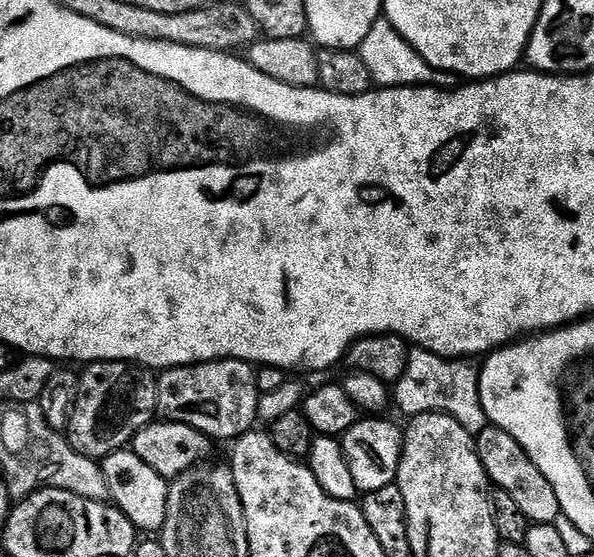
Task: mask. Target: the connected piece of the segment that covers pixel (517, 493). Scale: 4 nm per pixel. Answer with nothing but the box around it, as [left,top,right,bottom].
[475,427,560,525]

